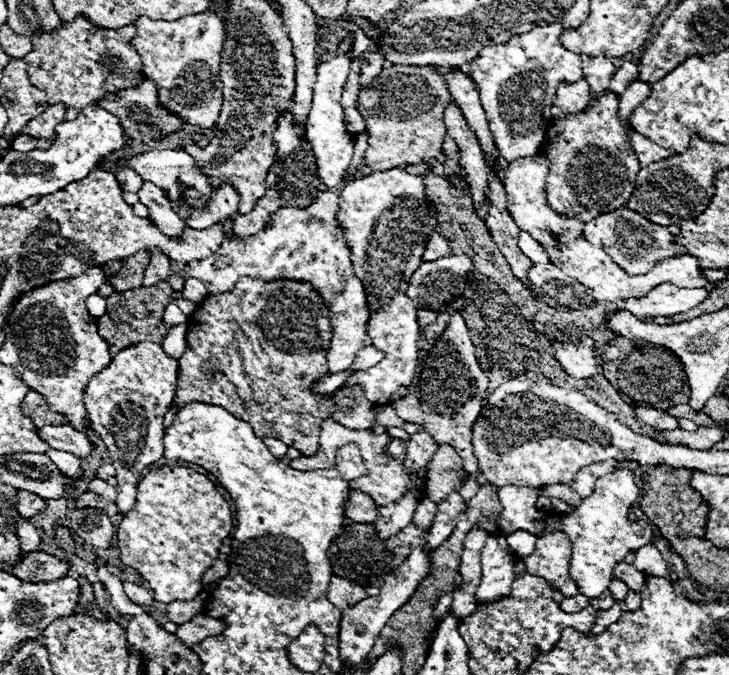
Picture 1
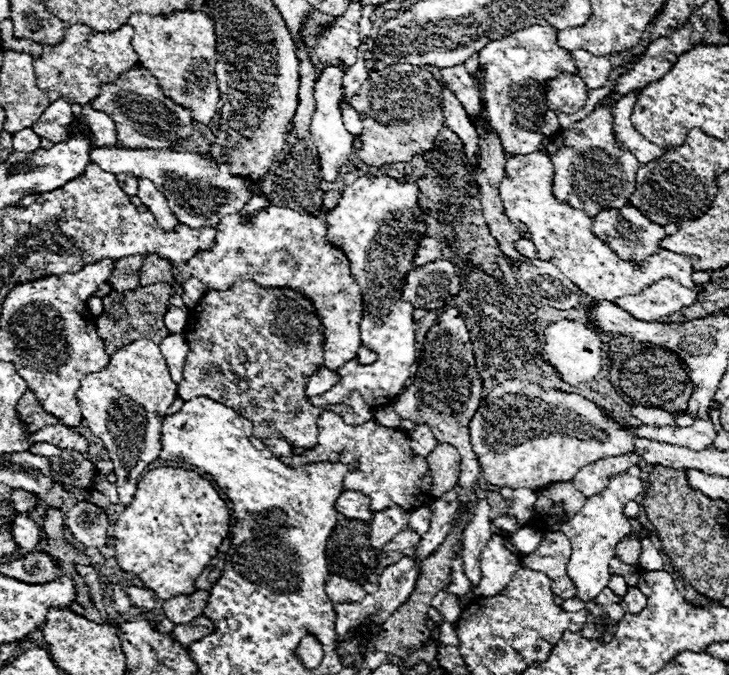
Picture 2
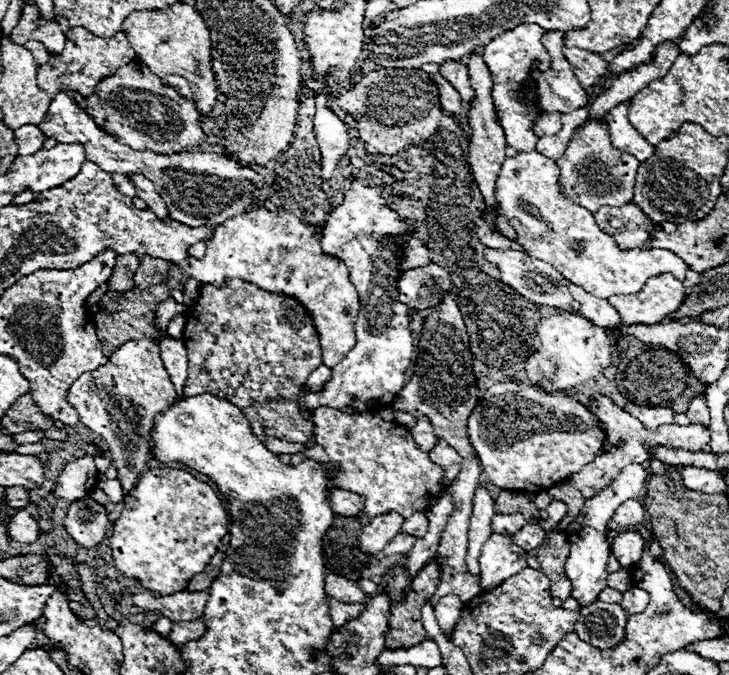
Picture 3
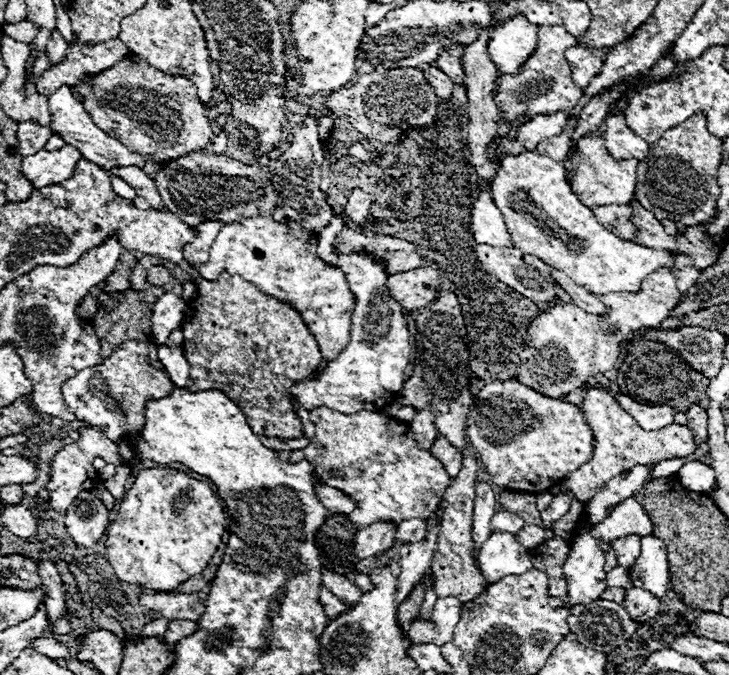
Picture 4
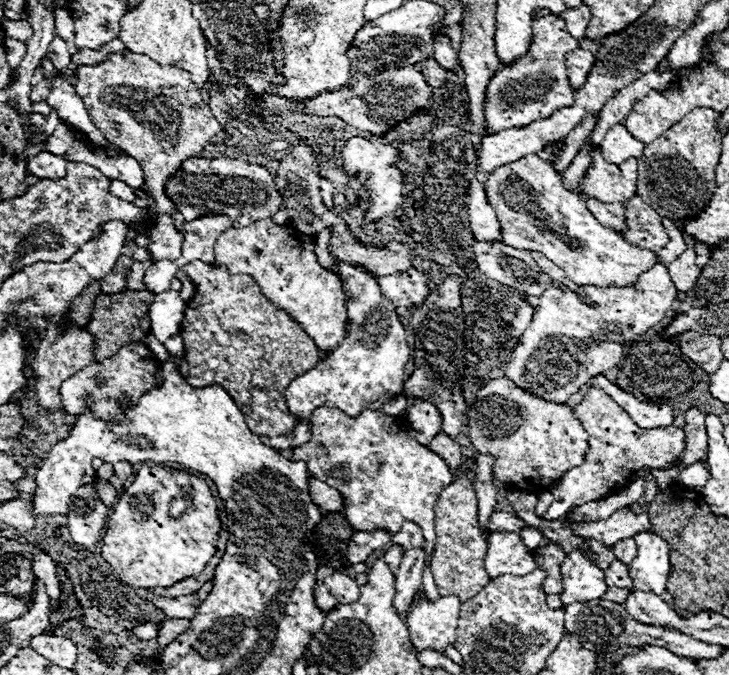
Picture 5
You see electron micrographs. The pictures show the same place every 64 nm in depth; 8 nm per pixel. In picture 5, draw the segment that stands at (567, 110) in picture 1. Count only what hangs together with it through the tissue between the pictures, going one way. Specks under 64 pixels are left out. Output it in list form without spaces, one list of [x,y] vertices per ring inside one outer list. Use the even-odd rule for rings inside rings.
[[[540,16],[532,20],[532,42],[524,56],[512,64],[502,64],[490,78],[484,100],[484,120],[490,134],[508,128],[524,128],[534,120],[546,118],[558,108],[574,104],[574,88],[570,86],[564,54],[578,48],[578,40],[568,34],[560,16]]]

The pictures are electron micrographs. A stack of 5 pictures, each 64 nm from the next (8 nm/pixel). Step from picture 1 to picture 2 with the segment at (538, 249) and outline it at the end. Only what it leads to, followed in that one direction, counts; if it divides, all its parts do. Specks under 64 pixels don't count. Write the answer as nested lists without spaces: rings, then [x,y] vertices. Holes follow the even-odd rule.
[[[520,238],[515,243],[515,248],[519,251],[522,255],[528,258],[537,258],[537,252],[534,244],[527,238]]]

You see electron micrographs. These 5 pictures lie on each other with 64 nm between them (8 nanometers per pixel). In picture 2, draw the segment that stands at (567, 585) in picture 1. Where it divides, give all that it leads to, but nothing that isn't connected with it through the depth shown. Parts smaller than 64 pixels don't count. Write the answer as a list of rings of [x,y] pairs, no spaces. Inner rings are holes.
[[[544,532],[544,538],[538,544],[538,548],[532,554],[524,556],[522,562],[530,570],[544,572],[552,580],[554,596],[566,600],[576,594],[576,588],[566,572],[568,558],[570,558],[570,540],[562,532]]]

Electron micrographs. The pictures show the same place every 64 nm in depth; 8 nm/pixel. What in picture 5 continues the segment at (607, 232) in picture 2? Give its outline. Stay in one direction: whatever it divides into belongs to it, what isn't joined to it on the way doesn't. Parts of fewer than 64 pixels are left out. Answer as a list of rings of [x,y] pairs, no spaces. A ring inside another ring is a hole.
[[[588,198],[586,208],[590,210],[592,216],[596,216],[608,228],[614,228],[616,232],[626,228],[626,224],[624,224],[624,206],[622,204],[604,204],[596,198]]]

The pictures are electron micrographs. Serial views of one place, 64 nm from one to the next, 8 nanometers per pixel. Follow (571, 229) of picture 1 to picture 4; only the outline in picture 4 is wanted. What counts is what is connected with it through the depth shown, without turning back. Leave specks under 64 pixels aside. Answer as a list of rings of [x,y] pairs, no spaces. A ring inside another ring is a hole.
[[[524,152],[520,156],[506,158],[490,182],[490,194],[492,194],[494,204],[500,208],[504,216],[504,224],[506,224],[506,230],[510,234],[514,248],[526,254],[534,254],[542,258],[544,262],[552,264],[554,268],[566,272],[578,286],[584,286],[592,294],[636,292],[640,288],[640,282],[650,272],[654,272],[660,266],[666,266],[666,268],[674,266],[674,258],[668,256],[666,252],[644,248],[634,242],[626,242],[618,238],[616,234],[612,234],[610,230],[606,230],[602,224],[598,224],[592,210],[586,208],[578,200],[578,196],[570,190],[566,182],[564,166],[556,160],[550,160],[548,156],[542,156],[536,152]]]

